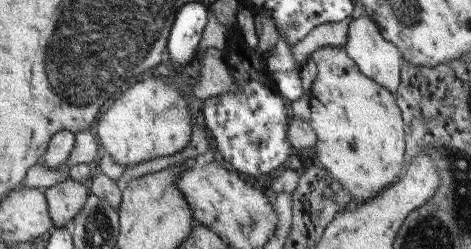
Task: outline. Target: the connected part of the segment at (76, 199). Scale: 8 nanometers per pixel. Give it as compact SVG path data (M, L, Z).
M70 177L44 189L50 219L56 228L72 224L90 194L87 184Z

